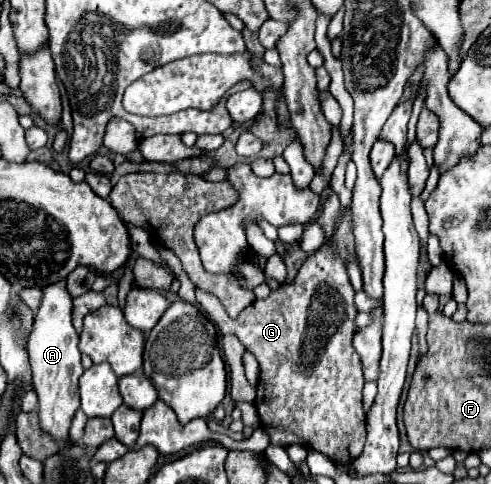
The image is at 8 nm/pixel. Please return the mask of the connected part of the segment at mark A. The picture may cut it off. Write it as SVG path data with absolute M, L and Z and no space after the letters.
M49 284L43 290L43 302L35 314L33 332L29 336L29 356L33 368L33 388L39 396L39 428L57 442L65 440L71 420L79 410L79 386L77 380L83 374L79 336L71 324L71 296L61 284Z

